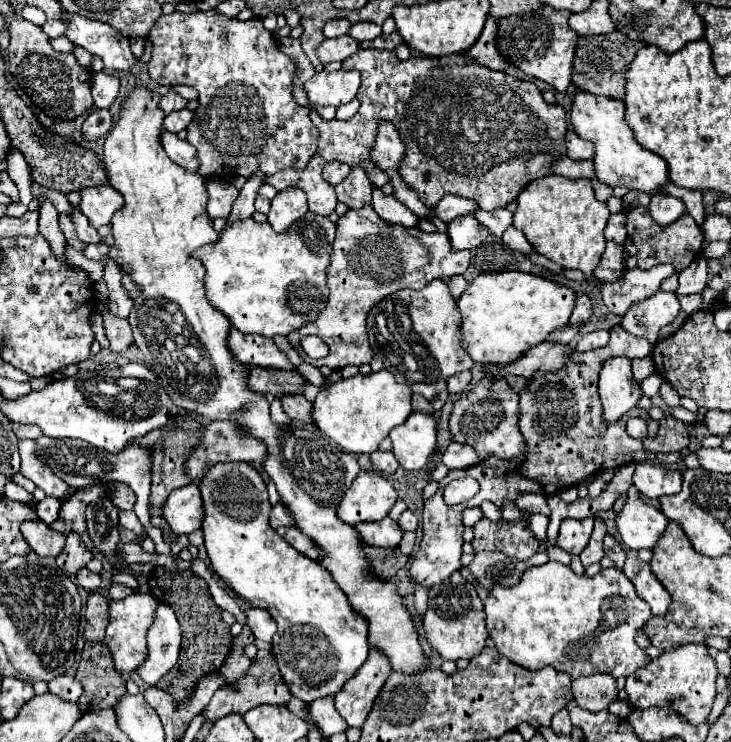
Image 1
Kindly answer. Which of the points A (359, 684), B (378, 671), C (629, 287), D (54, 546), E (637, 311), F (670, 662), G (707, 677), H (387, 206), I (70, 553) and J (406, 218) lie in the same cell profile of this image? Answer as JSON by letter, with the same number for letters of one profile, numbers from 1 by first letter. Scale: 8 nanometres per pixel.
{"A":1,"B":1,"C":2,"D":3,"E":4,"F":5,"G":5,"H":6,"I":7,"J":6}

